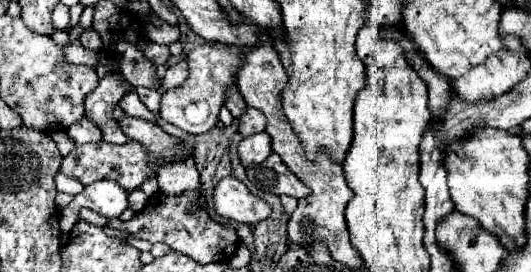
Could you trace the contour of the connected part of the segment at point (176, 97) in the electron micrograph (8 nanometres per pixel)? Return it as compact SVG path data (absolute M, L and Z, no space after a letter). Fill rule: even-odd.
M198 46L188 54L188 66L190 66L190 76L188 80L172 90L166 90L162 94L162 106L160 106L160 116L182 128L188 134L204 134L212 130L218 122L220 108L224 106L226 92L228 88L236 82L236 74L244 64L244 54L236 46Z

